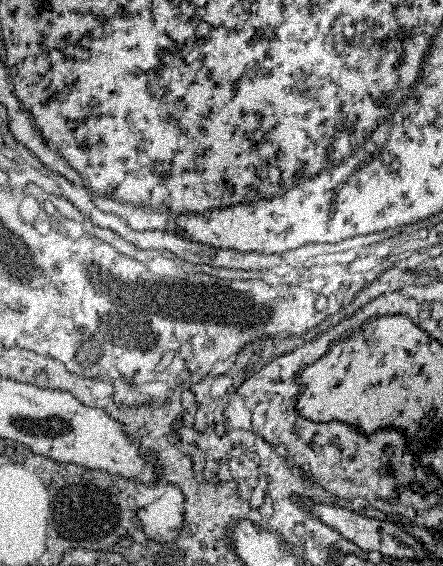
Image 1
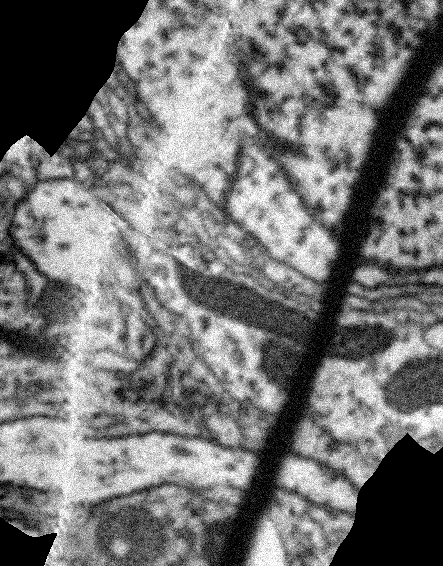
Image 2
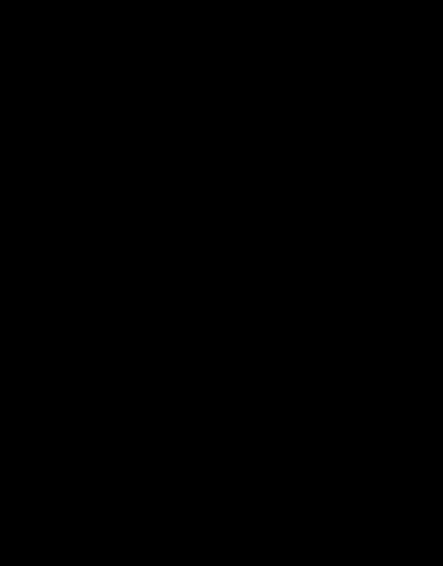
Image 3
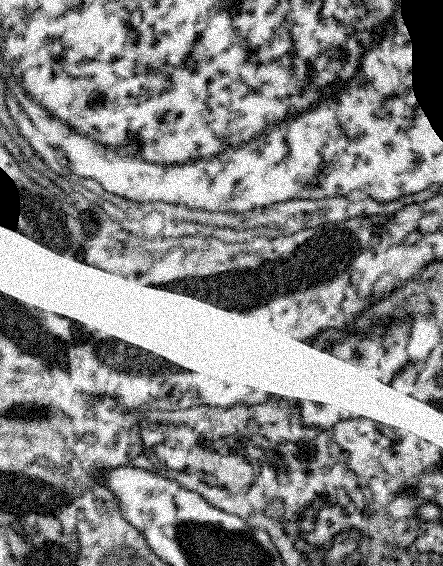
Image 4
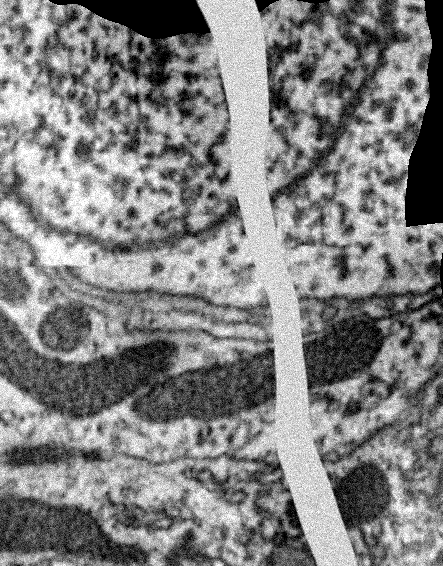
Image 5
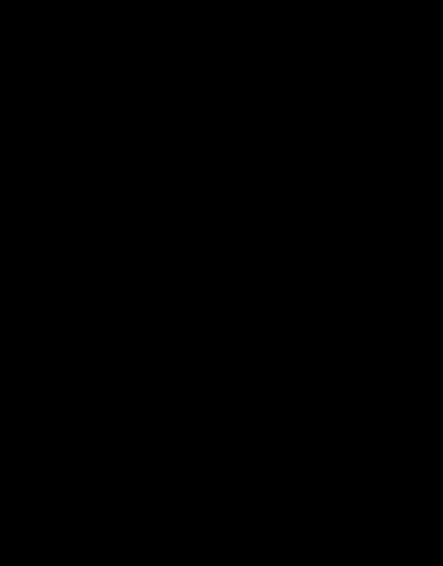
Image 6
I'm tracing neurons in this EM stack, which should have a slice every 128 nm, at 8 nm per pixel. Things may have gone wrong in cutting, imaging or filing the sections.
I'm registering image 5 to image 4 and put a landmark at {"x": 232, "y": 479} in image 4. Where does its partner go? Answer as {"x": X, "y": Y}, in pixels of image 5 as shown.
{"x": 252, "y": 529}

